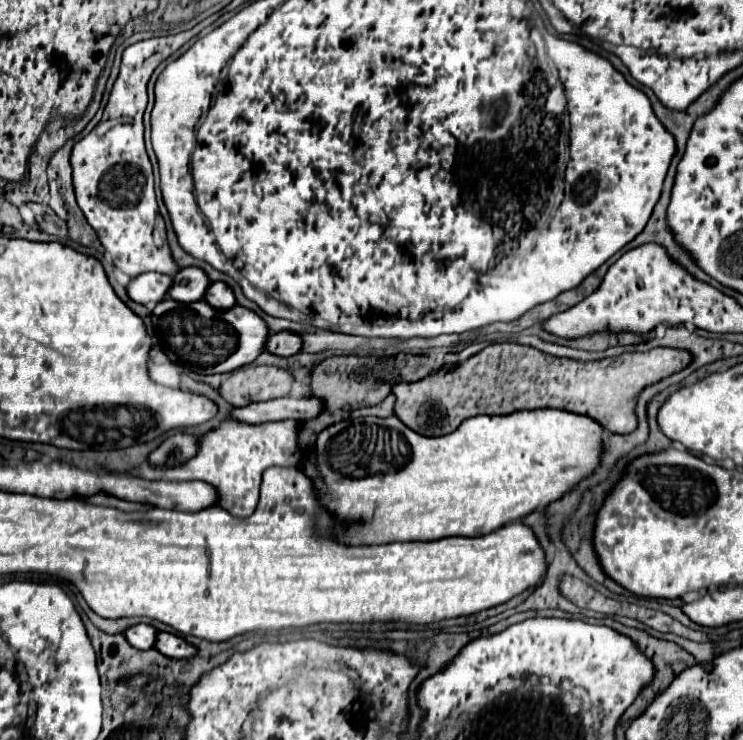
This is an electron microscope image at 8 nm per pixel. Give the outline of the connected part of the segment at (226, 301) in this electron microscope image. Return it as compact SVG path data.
M221 281L211 283L211 285L207 287L203 299L205 299L211 307L215 307L215 309L219 309L219 311L227 311L227 309L231 309L231 307L235 305L233 291L231 291L225 283L221 283Z

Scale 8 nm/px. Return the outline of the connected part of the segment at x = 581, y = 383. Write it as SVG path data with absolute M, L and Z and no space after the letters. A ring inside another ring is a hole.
M495 343L485 347L481 353L469 357L467 361L453 367L439 369L433 375L427 375L425 379L419 379L415 383L397 383L391 387L391 393L397 397L395 415L399 417L399 421L425 437L449 435L461 425L463 419L477 417L477 415L511 415L523 409L547 409L547 407L563 409L577 415L587 415L593 421L597 421L607 433L625 435L637 427L633 407L641 389L675 371L681 371L683 367L689 365L689 361L691 361L691 355L687 351L671 349L671 347L657 347L645 353L623 353L619 357L611 357L603 361L581 363L573 359L559 359L527 345Z

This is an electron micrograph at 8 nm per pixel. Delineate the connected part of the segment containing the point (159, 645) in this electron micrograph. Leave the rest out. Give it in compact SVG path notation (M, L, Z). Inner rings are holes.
M163 631L157 633L153 649L157 649L159 653L163 653L167 657L175 657L175 659L185 659L185 657L197 655L197 649L193 645L189 645L183 637L173 635L173 633L163 633Z

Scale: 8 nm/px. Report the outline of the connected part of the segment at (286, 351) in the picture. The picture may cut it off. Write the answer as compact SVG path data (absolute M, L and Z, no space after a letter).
M281 331L281 333L273 333L267 337L265 343L265 351L279 355L279 357L291 357L295 353L299 353L299 337L291 335L291 331Z

